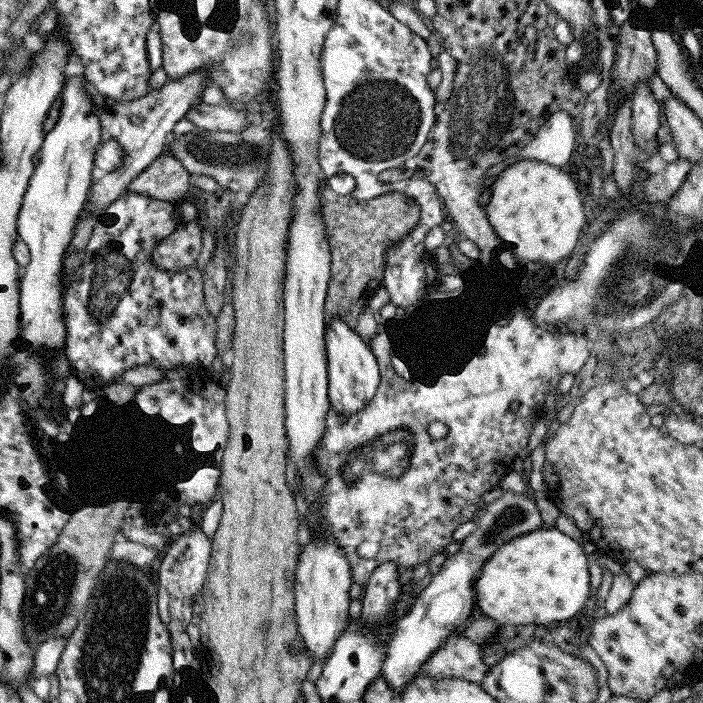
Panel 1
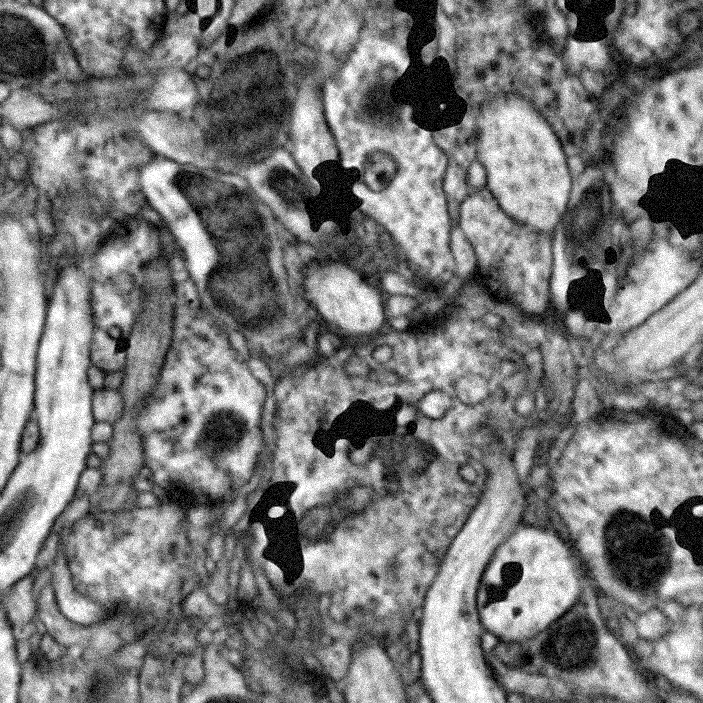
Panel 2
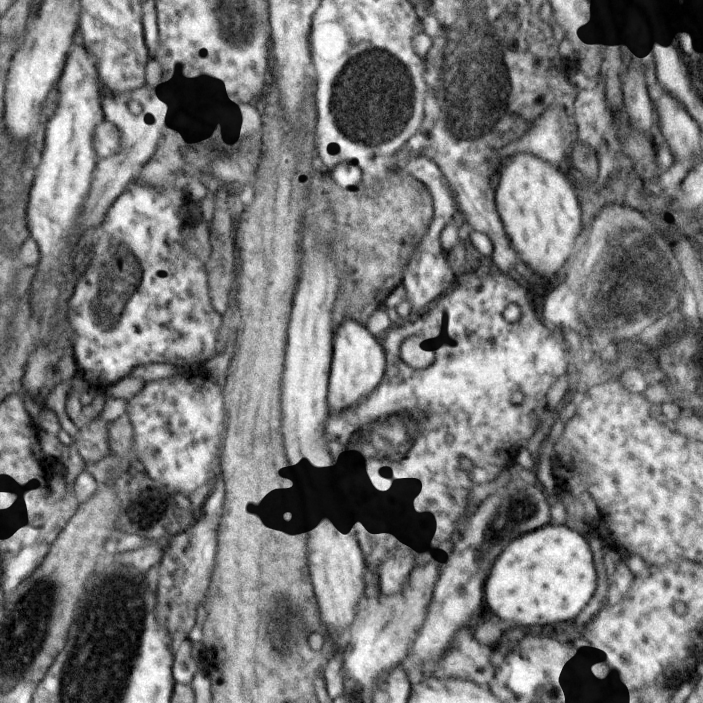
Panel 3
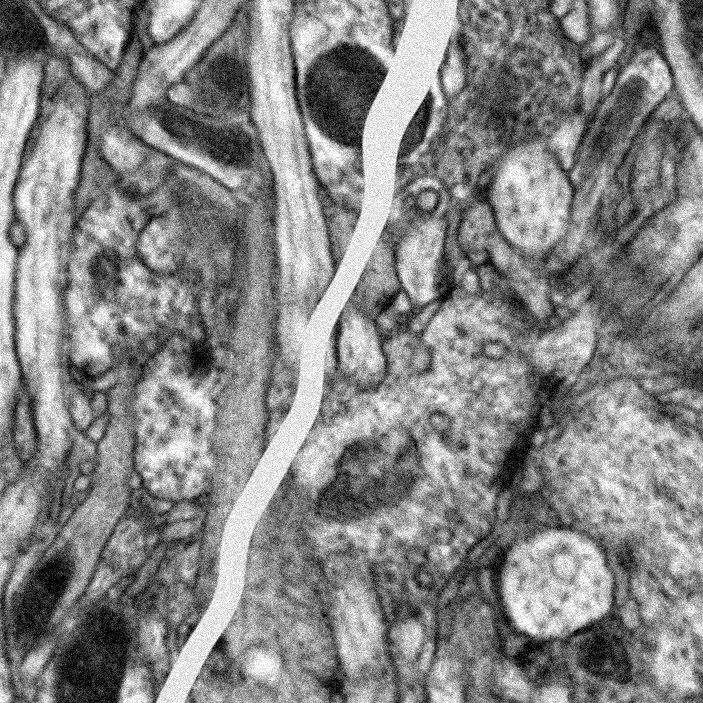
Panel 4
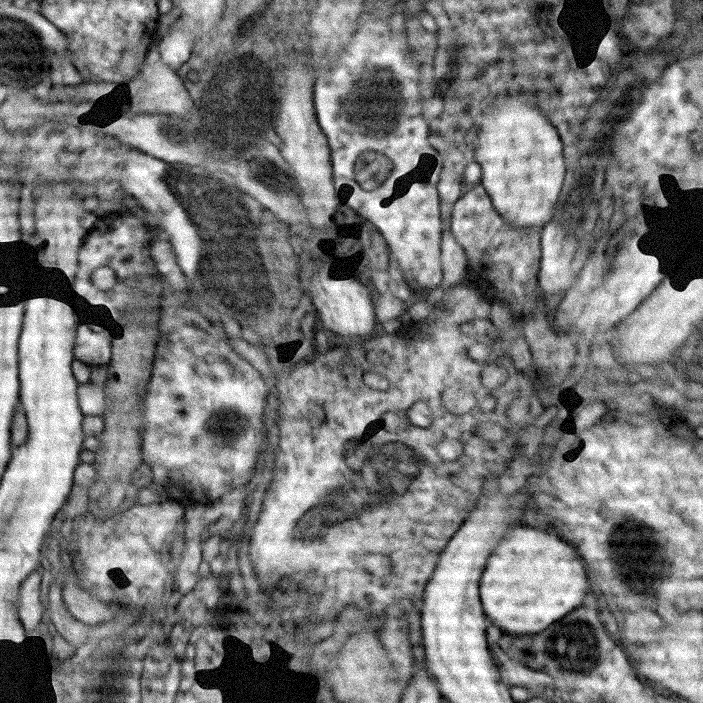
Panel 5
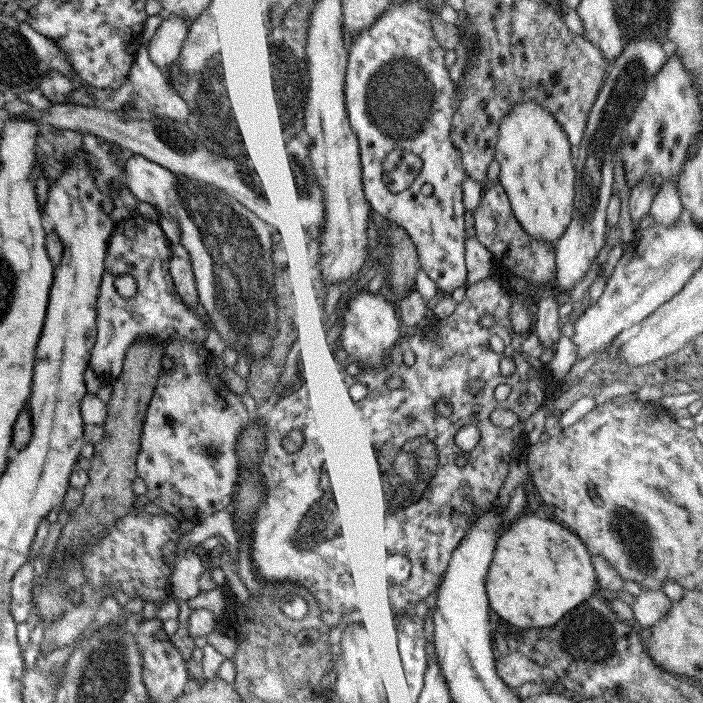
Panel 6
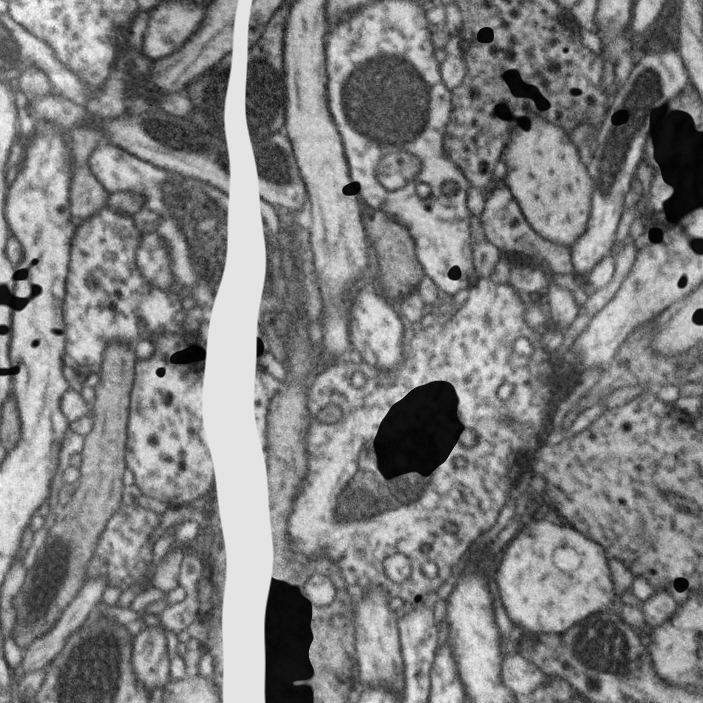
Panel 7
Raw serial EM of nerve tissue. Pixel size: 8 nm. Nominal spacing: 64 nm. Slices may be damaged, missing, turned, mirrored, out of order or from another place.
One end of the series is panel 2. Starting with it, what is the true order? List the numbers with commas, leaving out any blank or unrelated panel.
2, 5, 6, 7, 4, 1, 3

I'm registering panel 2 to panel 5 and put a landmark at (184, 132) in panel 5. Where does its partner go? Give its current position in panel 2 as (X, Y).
(194, 132)

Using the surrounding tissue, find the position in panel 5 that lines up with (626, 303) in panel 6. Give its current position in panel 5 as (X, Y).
(620, 283)

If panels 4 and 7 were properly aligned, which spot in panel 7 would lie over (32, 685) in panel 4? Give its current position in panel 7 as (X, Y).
(28, 688)

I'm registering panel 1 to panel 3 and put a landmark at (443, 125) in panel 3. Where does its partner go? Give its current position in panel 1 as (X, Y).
(442, 149)

